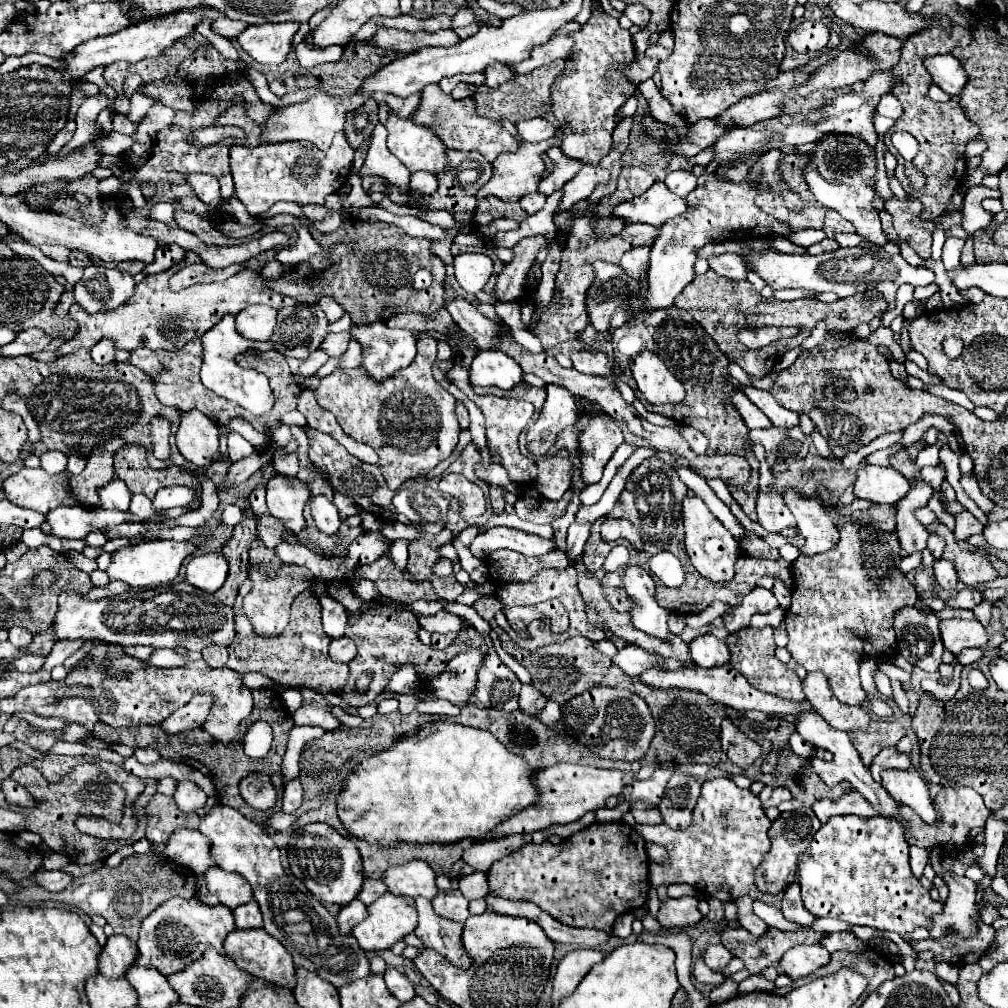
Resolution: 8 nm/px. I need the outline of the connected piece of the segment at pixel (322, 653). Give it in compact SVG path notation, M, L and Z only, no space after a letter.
M303 592L295 598L295 602L291 606L289 626L285 628L283 634L279 634L275 638L263 638L253 632L251 622L247 620L247 616L243 616L243 596L241 594L237 596L233 608L235 608L237 636L229 646L229 660L227 660L229 668L233 668L241 674L261 672L261 674L269 676L273 682L291 684L291 686L299 684L299 686L313 688L315 692L321 692L321 694L333 694L343 688L343 684L349 678L349 666L333 662L329 658L327 648L329 648L331 638L327 634L323 634L321 604L311 592Z

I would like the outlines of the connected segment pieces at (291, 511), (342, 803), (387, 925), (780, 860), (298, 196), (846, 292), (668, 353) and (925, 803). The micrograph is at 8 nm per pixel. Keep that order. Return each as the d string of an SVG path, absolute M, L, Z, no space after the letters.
M275 476L267 488L267 508L271 516L283 520L287 530L301 532L307 524L303 518L303 508L307 504L309 490L299 478L285 480L283 476Z
M439 720L363 760L343 780L337 814L351 836L383 848L395 848L399 842L457 844L461 840L479 840L503 820L537 802L531 774L527 762L503 748L491 732Z
M383 894L369 906L369 916L353 928L353 936L367 952L389 950L395 942L403 940L415 930L417 910L415 900L407 896Z
M789 812L781 814L777 820L773 820L771 828L769 828L769 836L771 836L771 850L767 852L767 856L763 858L763 862L759 864L759 868L755 868L755 886L765 892L765 894L779 894L783 892L789 884L795 882L797 878L797 860L799 856L807 850L807 846L811 844L815 832L819 830L821 822L817 818L795 818Z
M343 132L333 138L333 144L327 152L303 142L261 144L255 148L235 144L231 148L231 176L235 180L235 196L245 204L251 216L267 212L275 202L281 200L295 202L299 206L323 204L325 196L335 194L341 186L345 186L353 152L355 150L349 146Z
M771 238L767 240L749 240L745 242L751 248L751 254L743 256L745 264L751 272L759 274L773 290L781 288L805 288L815 292L835 292L839 298L847 298L858 292L866 292L875 288L885 296L885 300L895 298L895 290L901 284L911 284L914 287L933 284L935 274L923 266L909 266L901 254L889 256L881 248L839 248L835 252L825 252L819 256L809 254L781 254L771 246Z
M677 306L659 310L659 312L641 312L635 320L627 322L623 328L617 328L613 332L615 361L613 370L617 374L617 378L623 380L625 384L633 382L633 376L629 374L631 358L637 356L643 350L655 352L667 364L667 368L673 372L673 376L685 386L685 392L687 392L687 396L681 404L665 404L665 406L655 406L655 408L647 408L647 410L661 412L663 416L669 416L679 424L693 426L699 432L703 432L709 438L707 456L737 454L737 456L747 458L749 468L751 468L748 483L744 486L727 484L727 488L729 488L731 496L737 500L737 504L741 506L743 512L748 517L752 517L751 512L756 512L756 496L760 476L759 462L753 454L749 454L745 450L749 428L743 424L737 410L731 408L731 390L737 390L737 388L727 384L727 364L729 364L729 360L719 350L715 340L693 320L693 316L689 312L677 308Z
M885 770L881 774L883 788L899 802L921 816L925 824L937 822L937 812L929 788L917 770Z

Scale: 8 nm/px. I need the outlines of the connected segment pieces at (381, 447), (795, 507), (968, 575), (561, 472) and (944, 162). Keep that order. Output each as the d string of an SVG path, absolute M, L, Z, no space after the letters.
M425 336L417 342L415 360L387 380L377 382L367 376L363 368L335 370L325 376L315 390L319 406L337 418L343 432L357 442L369 444L377 452L377 466L391 490L397 490L409 478L427 476L427 472L449 458L457 446L461 428L455 416L455 398L435 382L431 374L435 360L437 340Z
M793 490L785 492L785 504L797 520L799 532L803 532L805 546L798 549L790 544L778 549L780 557L793 563L800 554L815 556L819 552L833 550L839 542L839 530L833 524L833 518L825 512L825 508L817 500L807 500L795 494Z
M933 522L927 526L927 532L937 534L941 538L945 538L945 550L943 550L943 560L951 560L955 564L955 570L959 572L959 580L965 586L973 586L979 582L989 582L997 578L997 572L993 570L993 566L987 562L987 558L979 552L967 552L961 550L959 544L955 542L953 534L949 532L949 528L941 522Z
M565 450L557 452L555 456L543 456L537 460L537 478L535 478L535 488L537 492L547 498L547 500L559 500L571 484L571 464L569 456Z
M955 26L955 28L951 28L951 32L945 32L941 28L923 30L923 32L919 32L919 34L905 40L901 60L893 68L903 80L903 84L899 84L893 90L893 96L897 96L897 100L903 104L903 116L889 130L895 130L895 128L907 130L919 142L919 154L913 158L913 166L925 176L925 186L921 190L915 190L911 186L909 178L905 176L905 160L895 152L895 148L893 148L891 140L889 140L891 134L885 136L885 144L887 144L887 150L897 156L897 176L903 176L903 182L901 182L903 188L909 192L909 196L919 198L923 202L923 212L921 212L923 220L935 220L935 218L945 214L951 196L961 188L961 184L965 180L965 176L963 176L967 172L965 146L967 146L967 142L981 138L979 128L973 122L967 120L967 116L961 110L959 102L949 100L945 104L939 104L939 102L933 102L927 96L931 76L925 70L923 60L927 56L935 56L935 54L949 54L955 46L969 46L971 40L973 40L971 32L967 28L963 28L963 26Z

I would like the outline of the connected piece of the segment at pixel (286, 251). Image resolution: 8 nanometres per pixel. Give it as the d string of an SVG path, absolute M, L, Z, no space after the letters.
M295 226L295 234L297 240L291 242L291 246L285 246L281 250L275 252L275 258L283 264L295 264L295 262L303 262L309 260L317 254L327 254L321 250L321 246L313 240L311 232L305 226Z

